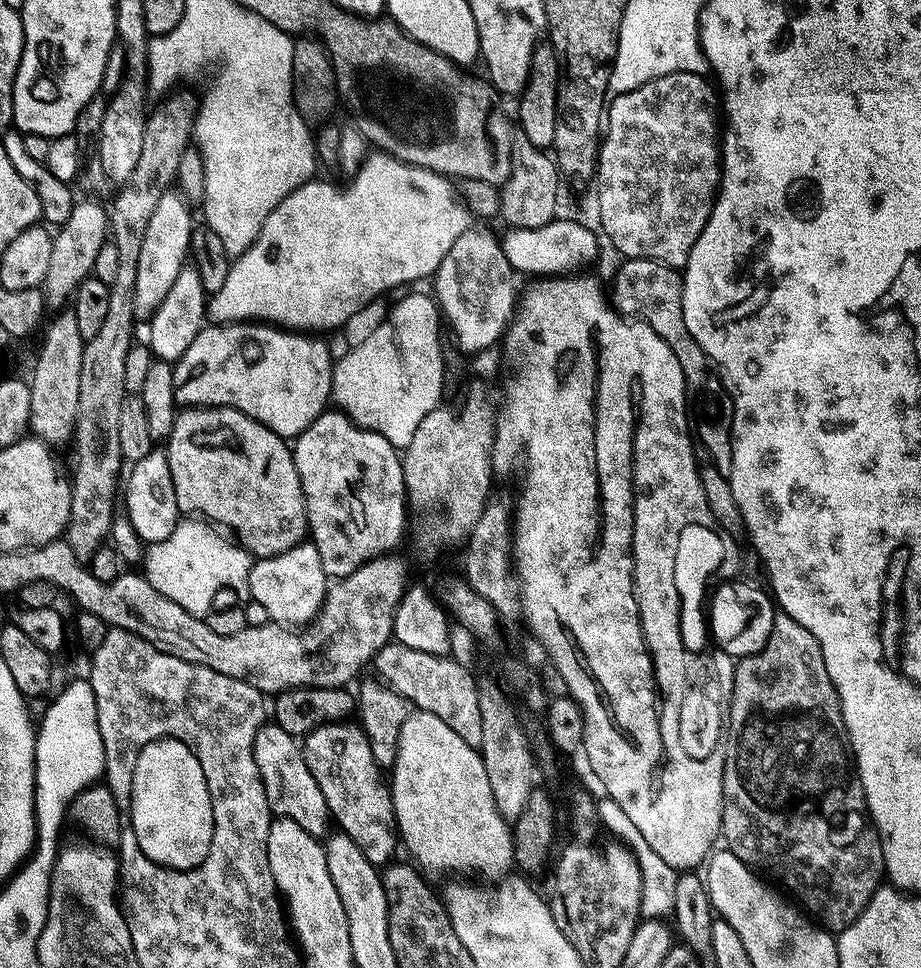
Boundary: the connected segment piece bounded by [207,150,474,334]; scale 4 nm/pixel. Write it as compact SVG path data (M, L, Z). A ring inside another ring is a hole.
M376 150L371 154L345 188L313 178L274 209L254 246L232 260L222 290L209 295L207 319L211 323L267 322L293 332L328 334L324 332L342 327L383 292L435 277L442 258L450 254L450 246L473 227L472 212L449 177L403 164L386 152Z

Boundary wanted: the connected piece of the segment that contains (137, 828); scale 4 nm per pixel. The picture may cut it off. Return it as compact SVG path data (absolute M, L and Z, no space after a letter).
M172 737L147 743L135 762L133 779L131 826L140 852L168 868L196 868L213 841L213 803L195 749Z

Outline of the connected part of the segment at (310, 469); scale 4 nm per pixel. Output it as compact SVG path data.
M325 410L318 419L312 423L301 436L295 437L292 457L298 470L298 478L302 482L304 491L304 501L308 511L308 531L311 543L315 544L318 550L318 558L322 558L322 570L325 577L339 578L354 574L358 566L370 562L379 556L386 556L397 551L396 547L400 544L400 539L406 536L406 493L404 491L404 466L401 453L382 434L374 434L370 430L360 428L344 412L339 410Z

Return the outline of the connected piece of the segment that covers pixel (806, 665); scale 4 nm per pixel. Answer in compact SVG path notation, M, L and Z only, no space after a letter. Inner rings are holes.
M783 614L777 615L773 632L762 650L753 656L741 659L735 665L733 694L728 707L726 747L724 749L724 809L722 810L720 831L723 843L728 843L725 844L727 851L736 855L747 868L751 868L765 877L773 876L777 880L777 882L775 881L777 885L785 884L797 896L795 899L833 934L844 932L846 926L850 926L859 918L862 910L868 905L870 898L876 893L876 889L881 887L886 876L880 836L876 833L876 825L872 823L868 815L864 787L859 774L856 773L856 757L852 754L852 744L848 741L848 731L844 728L844 719L840 713L840 699L830 682L830 674L826 674L826 662L822 658L820 643L814 634L810 634L810 630L806 630L806 626L794 622L794 618ZM796 702L824 702L824 721L818 720L818 718L813 721L800 721L800 712L797 713L796 721L791 720L793 715L790 713L790 708Z

